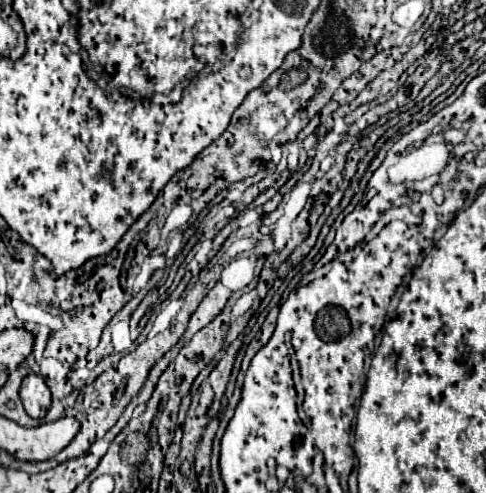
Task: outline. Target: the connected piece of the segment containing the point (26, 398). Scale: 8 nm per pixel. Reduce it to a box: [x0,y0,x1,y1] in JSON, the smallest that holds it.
[21,375,51,419]

